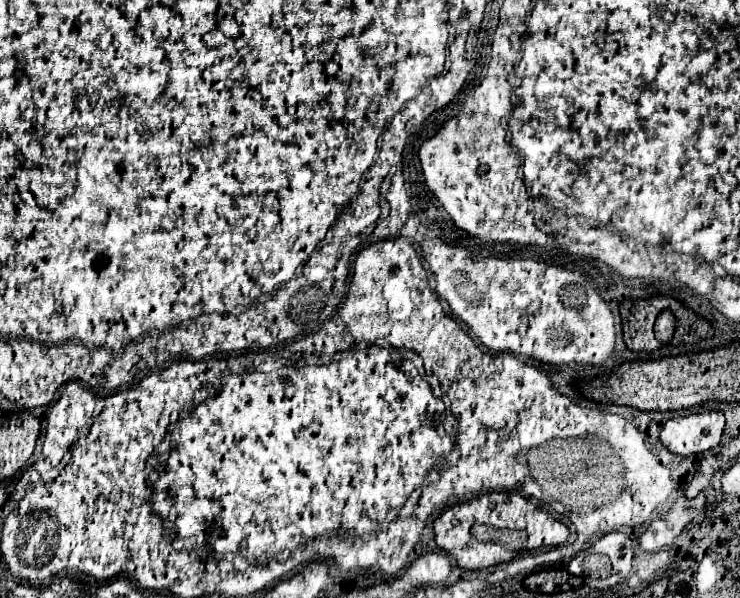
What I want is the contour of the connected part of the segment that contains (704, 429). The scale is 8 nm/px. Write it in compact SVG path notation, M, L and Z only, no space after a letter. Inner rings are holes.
M704 411L666 421L660 433L660 441L674 455L700 455L718 447L722 429L724 415L720 411Z

